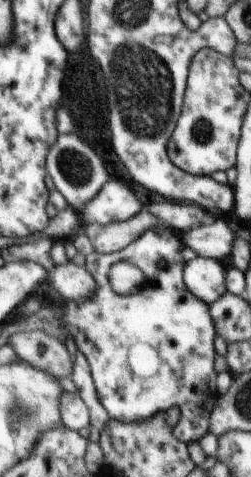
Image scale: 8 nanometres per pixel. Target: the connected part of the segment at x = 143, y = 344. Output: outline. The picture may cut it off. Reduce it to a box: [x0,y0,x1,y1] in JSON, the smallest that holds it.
[44,224,221,444]

